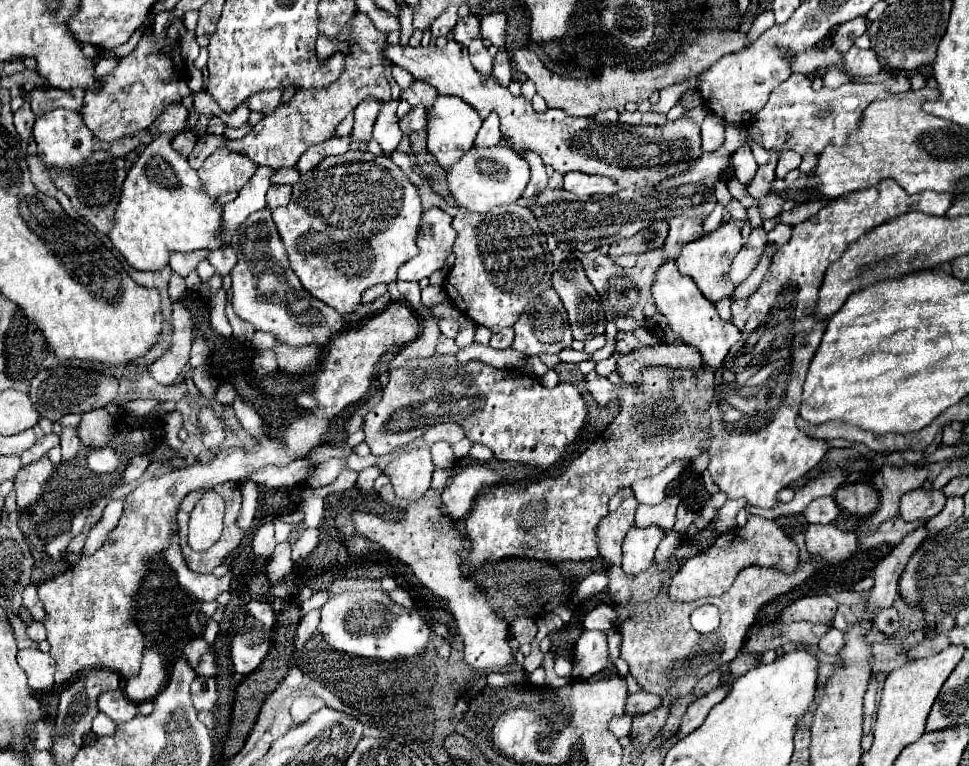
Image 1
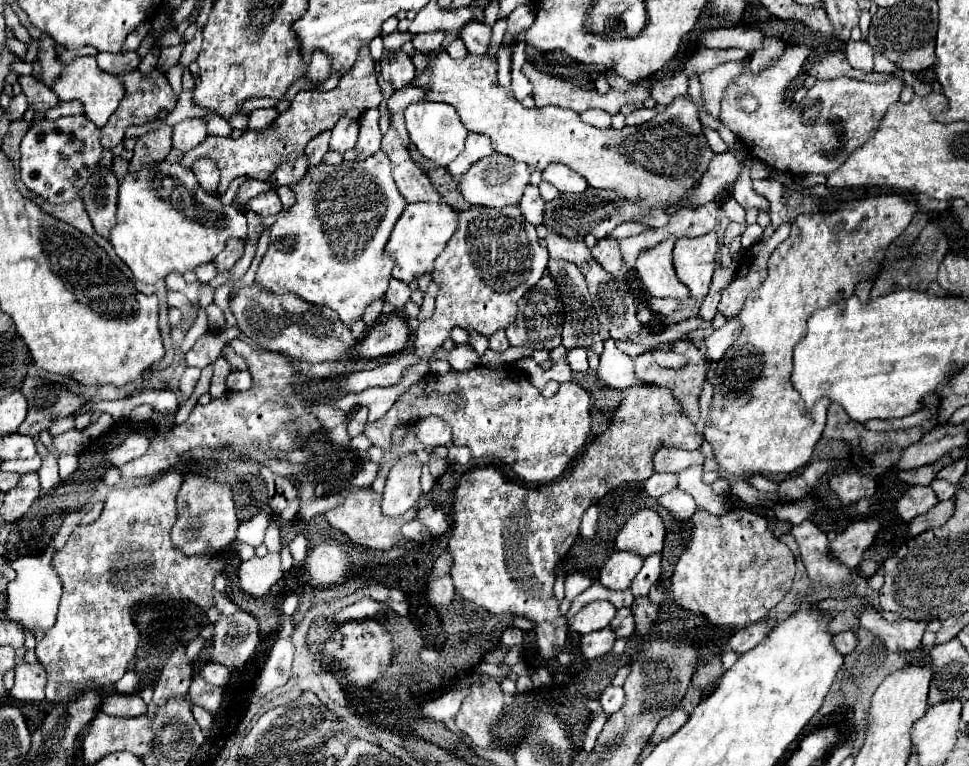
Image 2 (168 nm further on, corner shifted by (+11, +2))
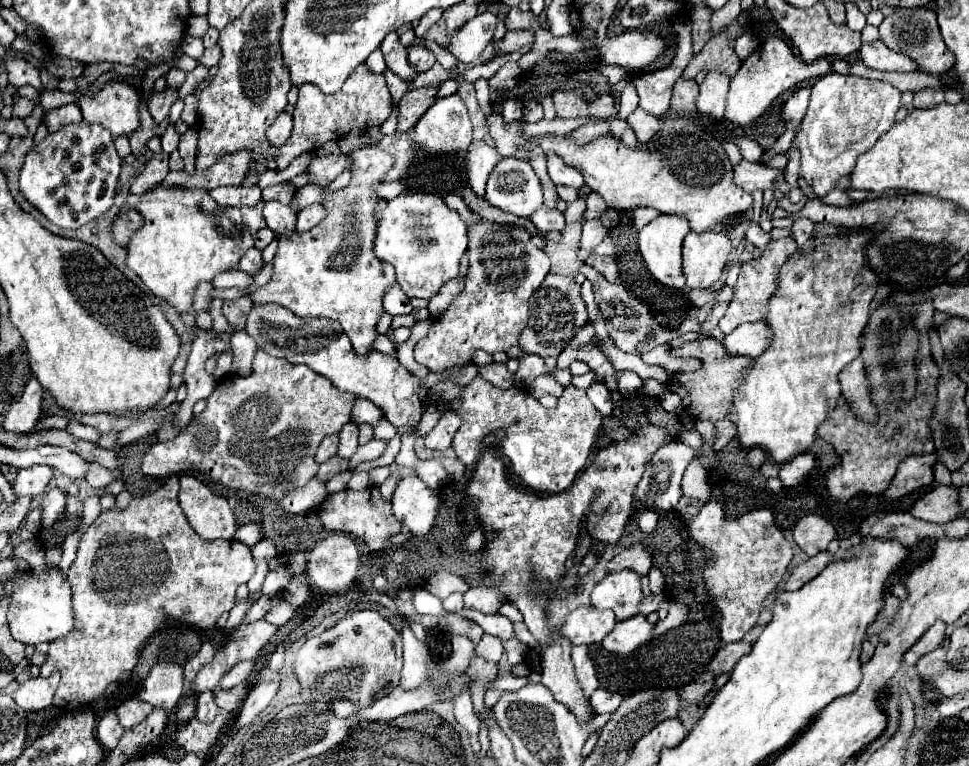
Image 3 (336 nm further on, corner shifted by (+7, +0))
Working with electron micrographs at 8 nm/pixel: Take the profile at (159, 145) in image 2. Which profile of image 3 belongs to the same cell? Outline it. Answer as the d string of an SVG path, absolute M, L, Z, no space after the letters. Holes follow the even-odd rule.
M165 152L151 154L151 158L145 164L145 170L133 180L131 192L141 194L141 192L153 188L155 184L159 184L165 178L165 174L169 174L169 154L165 154Z

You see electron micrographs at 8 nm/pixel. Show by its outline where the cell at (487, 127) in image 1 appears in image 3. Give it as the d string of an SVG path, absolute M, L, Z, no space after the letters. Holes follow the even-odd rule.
M477 140L469 146L469 150L463 154L463 164L467 172L469 186L477 196L485 194L485 182L493 166L499 162L499 154L493 146Z

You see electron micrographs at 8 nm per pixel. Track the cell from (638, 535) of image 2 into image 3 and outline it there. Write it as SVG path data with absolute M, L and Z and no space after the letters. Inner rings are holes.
M637 542L625 550L621 550L609 564L607 570L623 570L623 568L631 568L637 574L645 576L653 566L653 554L649 552L649 546L645 546L643 542Z

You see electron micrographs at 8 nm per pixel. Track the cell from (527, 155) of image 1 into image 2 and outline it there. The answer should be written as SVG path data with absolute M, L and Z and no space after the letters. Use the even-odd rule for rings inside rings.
M529 184L523 198L521 198L521 204L519 204L523 216L527 218L527 222L539 226L543 224L543 216L545 216L545 200L541 198L539 194L539 188Z

